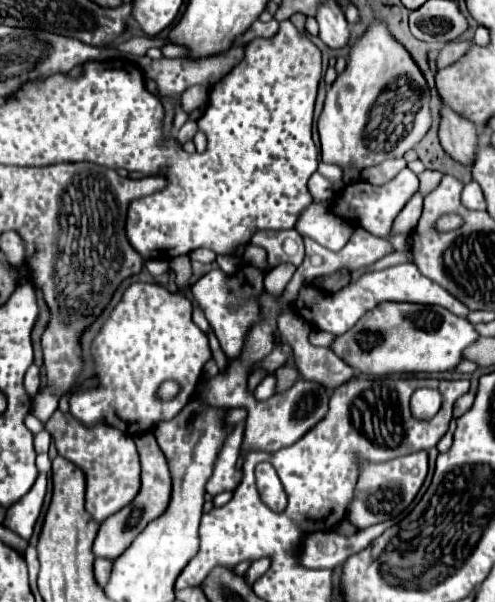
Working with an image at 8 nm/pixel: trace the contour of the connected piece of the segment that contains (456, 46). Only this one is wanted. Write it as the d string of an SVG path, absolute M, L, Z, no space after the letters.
M452 41L452 43L446 43L440 49L440 55L438 55L438 69L446 67L446 65L452 65L454 61L458 61L458 57L462 55L462 51L466 53L468 47L470 47L470 41Z

